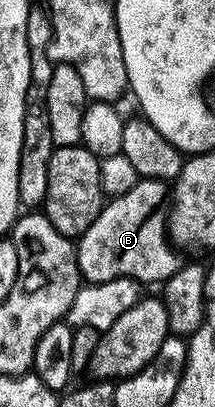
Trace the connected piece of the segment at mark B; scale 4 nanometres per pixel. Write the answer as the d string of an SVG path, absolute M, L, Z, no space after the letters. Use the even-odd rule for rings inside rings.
M138 179L127 194L112 197L99 218L76 241L77 261L88 283L102 284L115 278L131 278L142 285L160 285L179 267L178 253L167 235L167 205L171 188L164 180Z

